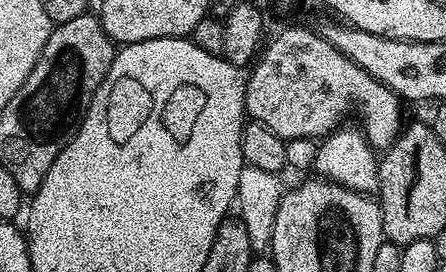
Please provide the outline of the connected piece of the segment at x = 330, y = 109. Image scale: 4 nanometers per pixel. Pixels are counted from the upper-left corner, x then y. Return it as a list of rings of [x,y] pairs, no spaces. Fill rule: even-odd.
[[[310,26],[287,27],[269,43],[246,76],[245,111],[254,122],[273,129],[284,141],[297,137],[318,140],[336,130],[344,122],[343,115],[352,111],[363,122],[361,130],[372,147],[386,149],[399,136],[399,96],[333,49]]]

